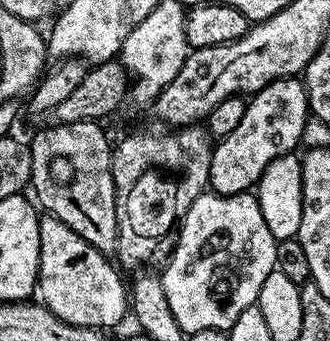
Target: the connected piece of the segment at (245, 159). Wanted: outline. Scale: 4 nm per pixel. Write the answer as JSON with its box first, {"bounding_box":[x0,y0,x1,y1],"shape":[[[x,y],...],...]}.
{"bounding_box":[208,77,310,197],"shape":[[[281,77],[252,94],[239,127],[213,145],[208,188],[220,197],[250,192],[273,160],[302,144],[303,127],[310,116],[305,83],[297,77]]]}

